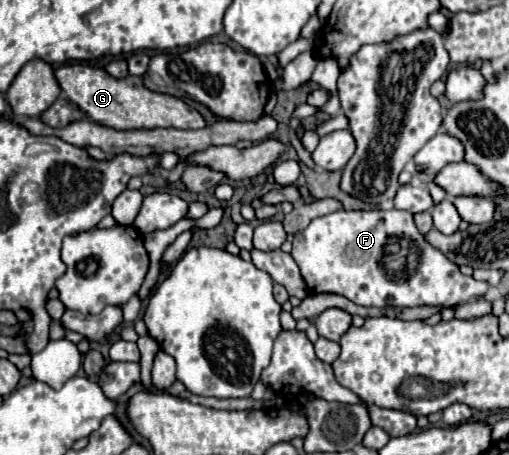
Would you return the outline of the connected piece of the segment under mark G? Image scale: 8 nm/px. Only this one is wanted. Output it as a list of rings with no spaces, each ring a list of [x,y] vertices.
[[[62,64],[56,68],[56,78],[62,92],[68,96],[72,104],[88,114],[88,118],[112,126],[116,130],[132,130],[132,128],[154,128],[154,126],[172,126],[172,128],[204,128],[204,116],[186,104],[180,98],[170,94],[158,94],[144,88],[138,76],[126,76],[124,80],[116,80],[108,76],[102,68],[92,68],[88,64]]]

